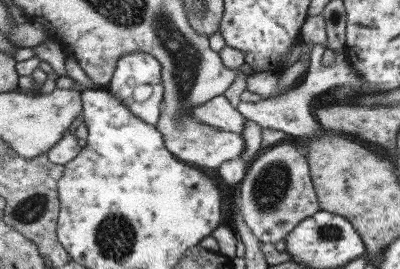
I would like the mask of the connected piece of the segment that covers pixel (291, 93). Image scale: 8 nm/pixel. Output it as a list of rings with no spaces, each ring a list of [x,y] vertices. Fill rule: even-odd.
[[[313,44],[309,56],[309,65],[304,72],[303,80],[297,85],[286,89],[282,94],[258,101],[239,101],[236,110],[246,120],[254,121],[261,128],[272,128],[283,131],[284,134],[294,137],[316,138],[323,132],[321,125],[310,115],[310,101],[320,93],[339,85],[349,85],[357,95],[364,93],[363,77],[358,75],[346,59],[343,47],[334,50],[334,63],[324,66],[320,63],[324,45]]]

